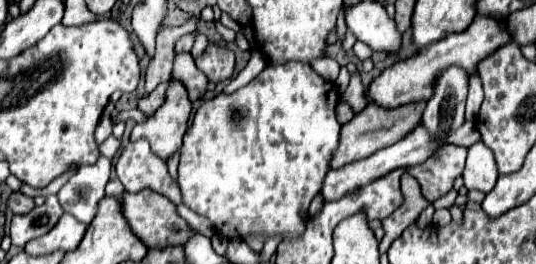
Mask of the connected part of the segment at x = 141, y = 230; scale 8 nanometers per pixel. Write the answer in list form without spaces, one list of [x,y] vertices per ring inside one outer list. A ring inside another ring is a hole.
[[[144,189],[142,193],[124,193],[122,195],[122,211],[128,217],[132,231],[146,243],[146,247],[168,247],[168,245],[186,245],[194,235],[190,233],[190,225],[176,213],[176,205],[162,197],[160,193],[152,193]]]

